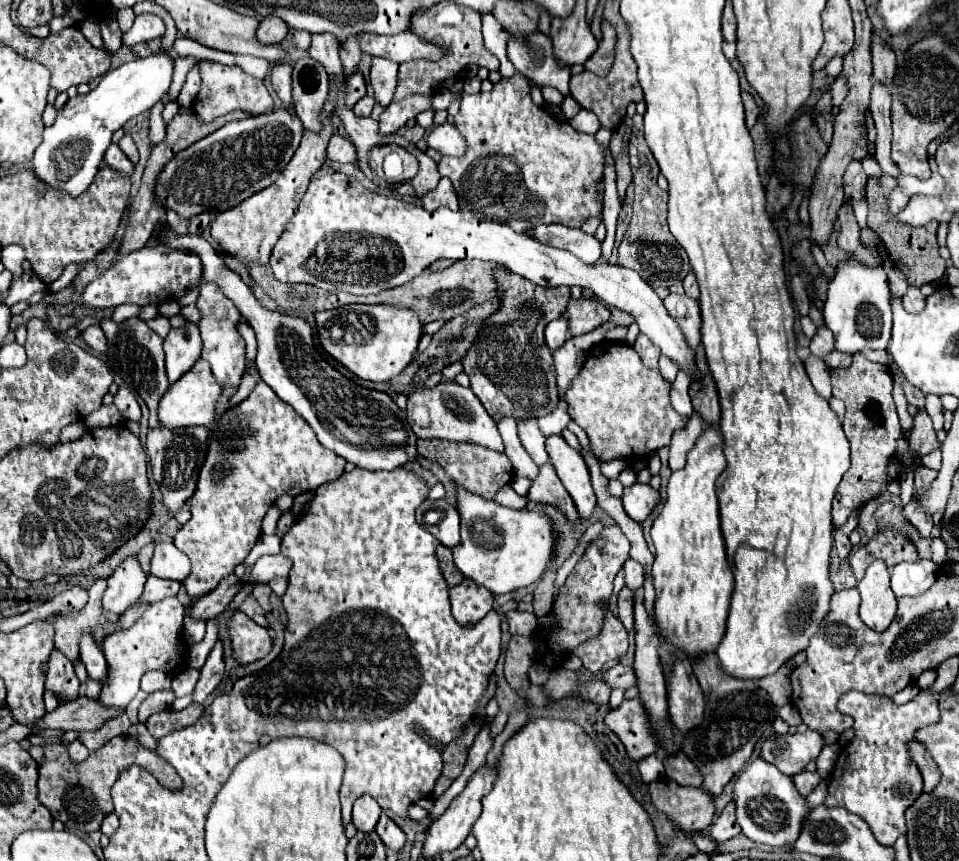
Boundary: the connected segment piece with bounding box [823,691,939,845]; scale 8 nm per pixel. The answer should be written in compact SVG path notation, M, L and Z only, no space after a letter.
M857 691L845 693L839 711L853 717L855 737L841 749L835 769L829 777L829 793L823 801L825 807L845 807L869 823L875 839L883 845L893 845L899 835L907 831L905 811L923 793L923 779L919 767L909 759L905 743L915 739L917 729L933 725L939 719L937 695L919 691L915 699L905 705L895 705L891 697L861 695Z

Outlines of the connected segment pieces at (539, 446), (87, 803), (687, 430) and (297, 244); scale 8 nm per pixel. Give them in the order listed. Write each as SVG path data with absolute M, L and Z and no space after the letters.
M517 419L517 433L519 441L525 447L525 451L531 455L531 459L537 465L543 465L549 461L547 451L545 451L545 435L539 429L537 419Z
M115 737L111 739L107 745L103 745L101 749L93 751L85 761L75 763L69 757L69 751L65 745L45 745L45 757L43 761L37 763L39 769L39 789L43 787L45 793L45 807L51 811L53 819L63 821L65 829L77 829L77 831L85 831L85 833L93 833L99 831L101 821L105 819L105 815L109 815L113 811L113 801L111 801L111 787L117 781L119 773L131 765L139 765L143 769L147 769L149 773L153 773L153 777L165 785L167 789L177 791L181 787L181 777L177 775L177 771L161 757L155 755L155 751L149 751L147 747L143 747L141 743L135 743L137 739L133 737Z
M691 415L687 425L677 429L671 437L671 445L669 445L669 467L671 471L677 471L681 467L685 467L687 463L687 451L693 449L695 441L699 439L703 431L703 421L699 415Z
M329 173L323 177L313 177L309 183L309 189L305 197L301 199L299 211L291 217L285 233L277 241L273 249L273 275L281 283L309 283L315 287L321 287L325 291L347 291L353 295L369 295L379 293L389 287L403 285L411 281L413 277L421 275L433 261L437 259L481 259L481 261L495 261L505 265L511 273L517 273L531 283L539 287L581 287L591 289L599 301L617 307L621 311L627 311L635 317L635 323L639 325L641 333L645 333L651 343L655 343L661 349L661 355L669 357L679 371L687 371L691 381L701 381L701 371L697 369L697 351L689 347L679 323L667 313L663 301L657 297L657 293L647 285L641 275L633 269L621 267L621 265L589 265L571 255L569 251L555 249L549 245L539 243L527 233L515 233L505 223L485 221L473 215L471 211L451 211L449 207L441 207L439 211L425 211L423 207L417 207L413 203L399 201L395 197L379 195L377 191L367 189L361 181L351 179L343 173Z

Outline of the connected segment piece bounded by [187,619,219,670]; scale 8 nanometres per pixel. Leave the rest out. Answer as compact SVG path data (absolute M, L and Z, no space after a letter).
M210 619L206 622L206 633L204 639L189 647L187 651L188 666L200 670L214 647L218 638L218 621Z

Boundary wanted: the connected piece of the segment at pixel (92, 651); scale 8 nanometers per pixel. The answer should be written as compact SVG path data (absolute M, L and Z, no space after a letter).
M85 633L81 637L81 659L87 667L87 673L89 677L93 679L103 679L107 675L107 663L105 663L105 657L101 653L101 649L97 647L97 643L93 641L93 635L91 633Z

